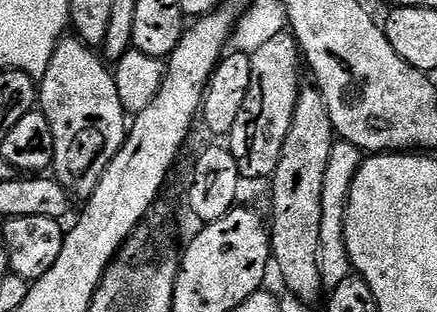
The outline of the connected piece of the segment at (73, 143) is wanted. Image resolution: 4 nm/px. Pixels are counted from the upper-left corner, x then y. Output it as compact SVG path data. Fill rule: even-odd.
M65 36L54 48L50 68L39 79L38 109L48 117L54 132L52 170L56 181L68 189L69 195L88 199L110 160L124 146L126 111L118 100L115 73L93 47L75 36Z

